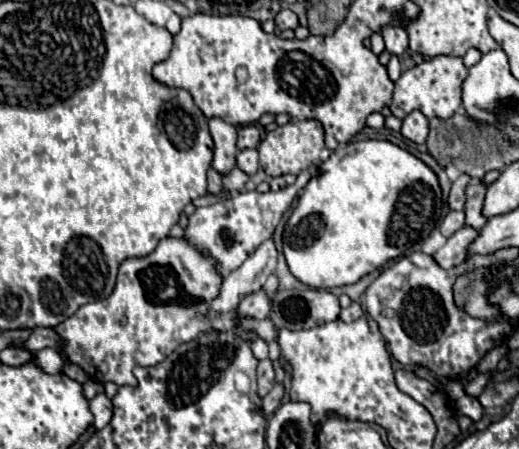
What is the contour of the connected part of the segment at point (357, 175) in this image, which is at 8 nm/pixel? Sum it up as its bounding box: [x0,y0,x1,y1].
[283,140,443,288]

